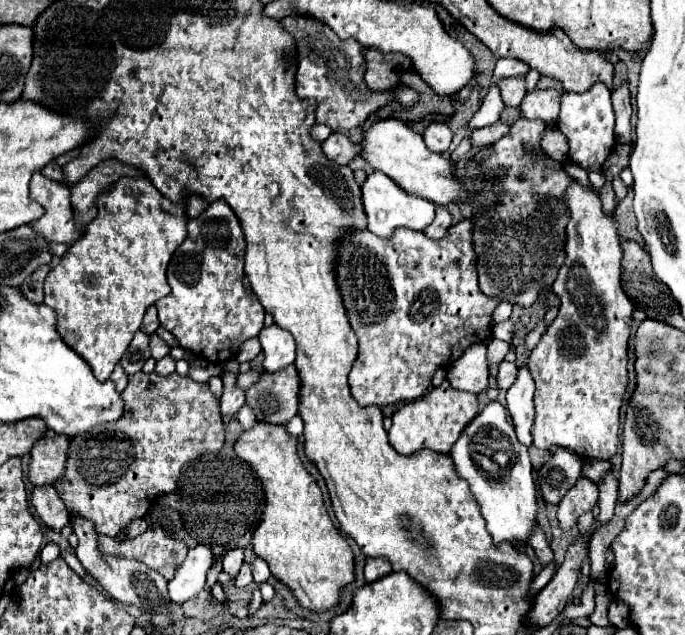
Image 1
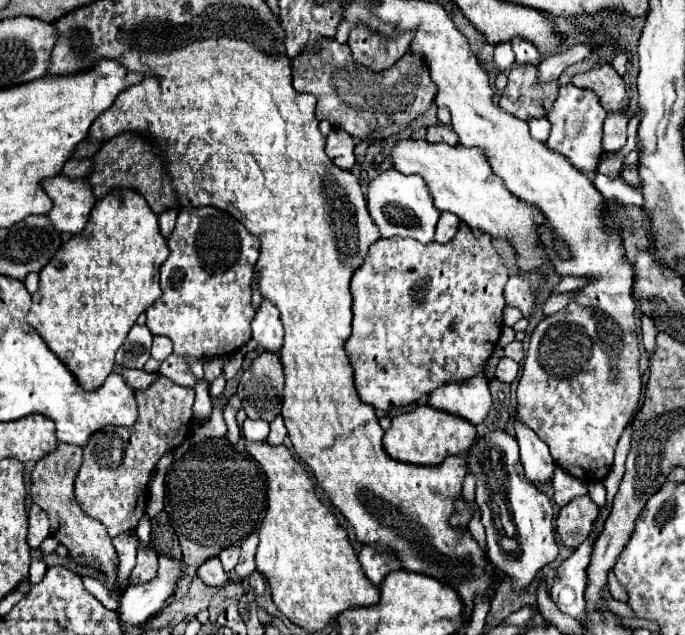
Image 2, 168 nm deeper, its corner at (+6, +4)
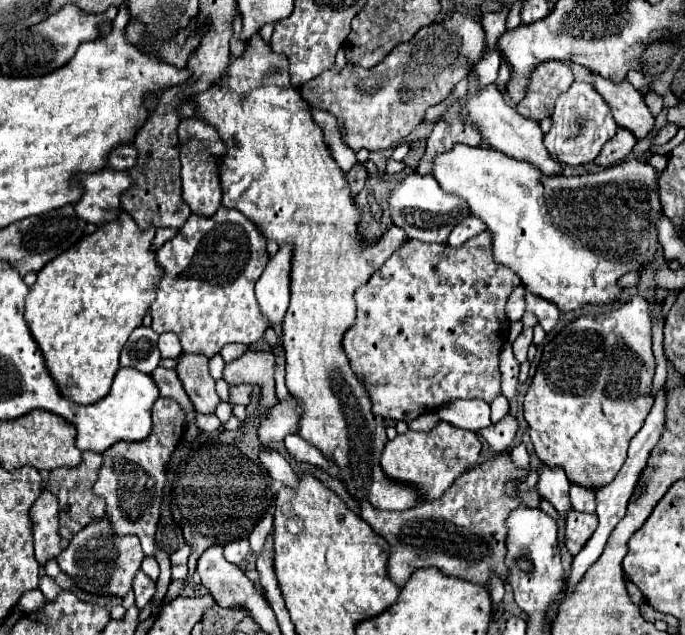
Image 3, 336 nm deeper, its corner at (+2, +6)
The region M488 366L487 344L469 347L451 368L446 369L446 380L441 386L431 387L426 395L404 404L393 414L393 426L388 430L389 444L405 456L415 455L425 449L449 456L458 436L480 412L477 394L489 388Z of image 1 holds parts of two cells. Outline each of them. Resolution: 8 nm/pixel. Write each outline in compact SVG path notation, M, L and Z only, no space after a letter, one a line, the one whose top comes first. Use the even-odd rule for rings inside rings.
M473 344L446 369L446 381L451 388L472 394L481 394L489 388L487 344Z
M443 380L441 386L431 387L426 395L404 404L393 414L393 426L388 430L389 444L405 456L415 455L425 449L449 456L458 436L461 436L466 425L474 420L478 412L476 394L455 390L449 382Z

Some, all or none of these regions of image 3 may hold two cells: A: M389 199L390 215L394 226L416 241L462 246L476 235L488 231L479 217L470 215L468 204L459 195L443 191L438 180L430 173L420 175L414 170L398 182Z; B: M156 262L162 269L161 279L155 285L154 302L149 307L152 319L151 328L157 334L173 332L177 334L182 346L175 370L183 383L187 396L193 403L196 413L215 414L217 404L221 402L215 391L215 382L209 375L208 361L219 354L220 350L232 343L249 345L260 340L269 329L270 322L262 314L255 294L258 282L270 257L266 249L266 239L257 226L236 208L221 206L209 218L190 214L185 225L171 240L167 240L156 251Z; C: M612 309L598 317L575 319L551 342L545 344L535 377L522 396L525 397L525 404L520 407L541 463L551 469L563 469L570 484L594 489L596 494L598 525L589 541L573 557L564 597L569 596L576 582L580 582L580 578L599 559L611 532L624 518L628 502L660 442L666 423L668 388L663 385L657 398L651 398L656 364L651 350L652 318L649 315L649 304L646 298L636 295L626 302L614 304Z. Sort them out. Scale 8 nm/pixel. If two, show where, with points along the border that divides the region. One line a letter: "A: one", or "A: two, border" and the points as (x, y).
A: two, border (470, 216), (464, 218), (450, 232), (446, 243)
B: two, border (182, 353), (203, 353), (209, 358)
C: two, border (654, 400), (639, 431), (630, 440), (627, 455), (616, 476), (596, 491)

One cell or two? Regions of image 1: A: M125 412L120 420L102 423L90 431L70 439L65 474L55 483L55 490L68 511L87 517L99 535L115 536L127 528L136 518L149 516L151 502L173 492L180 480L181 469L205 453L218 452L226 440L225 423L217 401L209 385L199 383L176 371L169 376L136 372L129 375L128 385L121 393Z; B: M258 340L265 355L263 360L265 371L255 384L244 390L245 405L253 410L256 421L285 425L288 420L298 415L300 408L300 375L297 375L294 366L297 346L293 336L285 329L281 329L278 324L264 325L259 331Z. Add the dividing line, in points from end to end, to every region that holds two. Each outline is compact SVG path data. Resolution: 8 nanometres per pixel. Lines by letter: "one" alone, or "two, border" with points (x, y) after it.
A: one
B: two, border (293, 364), (290, 363), (277, 371), (265, 371)

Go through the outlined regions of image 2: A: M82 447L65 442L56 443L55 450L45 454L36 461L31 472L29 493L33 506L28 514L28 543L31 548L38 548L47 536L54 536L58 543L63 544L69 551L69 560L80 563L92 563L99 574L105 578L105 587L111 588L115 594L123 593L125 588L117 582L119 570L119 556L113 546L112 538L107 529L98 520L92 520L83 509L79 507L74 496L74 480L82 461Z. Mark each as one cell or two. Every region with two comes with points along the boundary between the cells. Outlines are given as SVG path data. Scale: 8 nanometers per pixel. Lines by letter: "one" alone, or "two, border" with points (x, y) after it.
A: two, border (34, 503), (47, 515), (50, 534)

